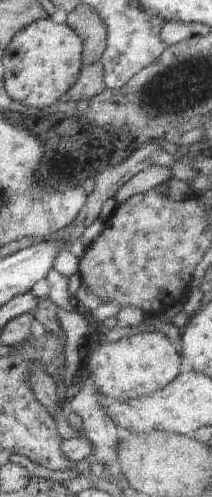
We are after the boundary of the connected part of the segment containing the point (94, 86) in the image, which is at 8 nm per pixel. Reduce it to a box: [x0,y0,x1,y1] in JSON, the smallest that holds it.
[60,62,106,101]

